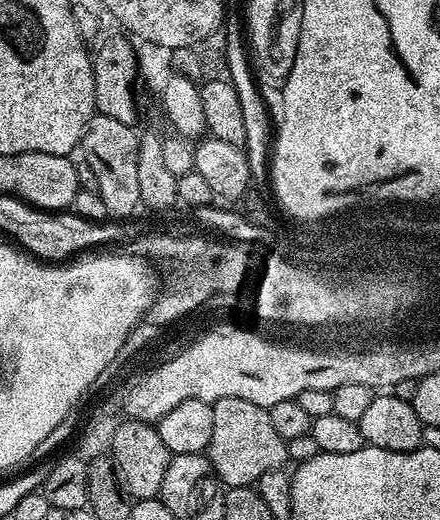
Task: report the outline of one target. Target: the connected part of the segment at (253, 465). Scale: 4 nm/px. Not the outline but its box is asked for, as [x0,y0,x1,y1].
[209,397,289,488]

